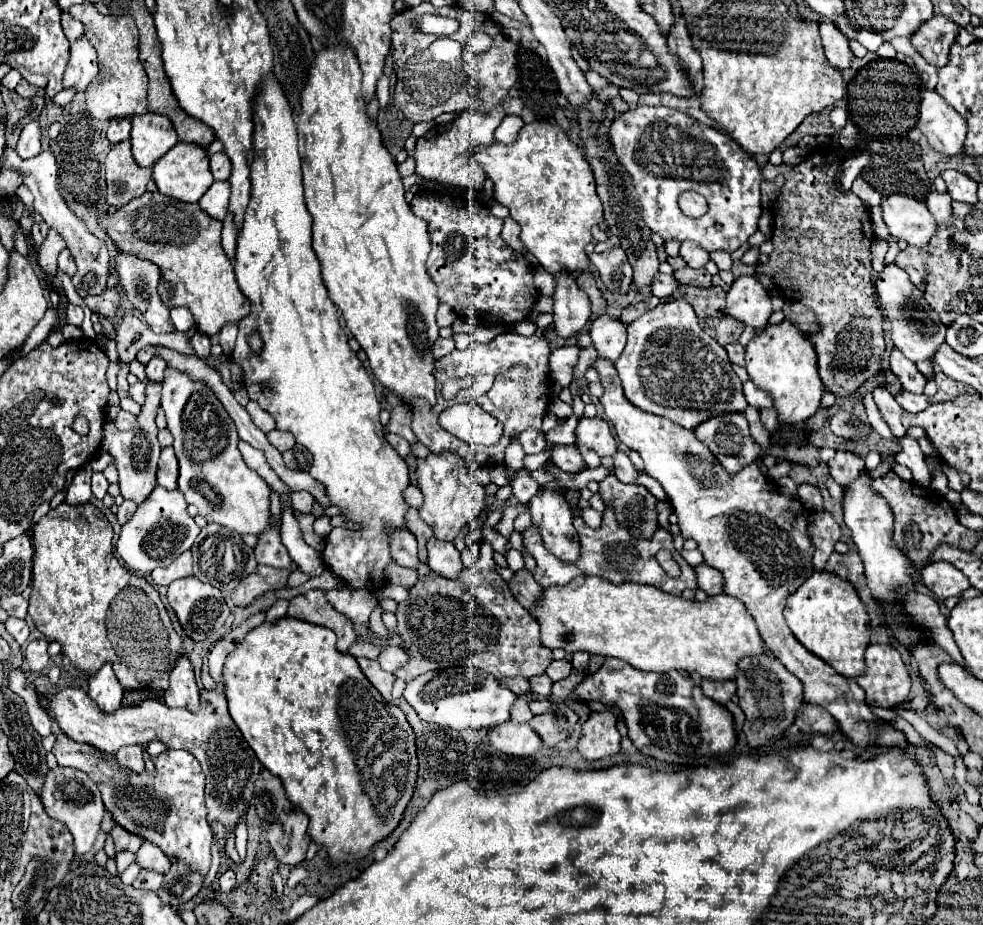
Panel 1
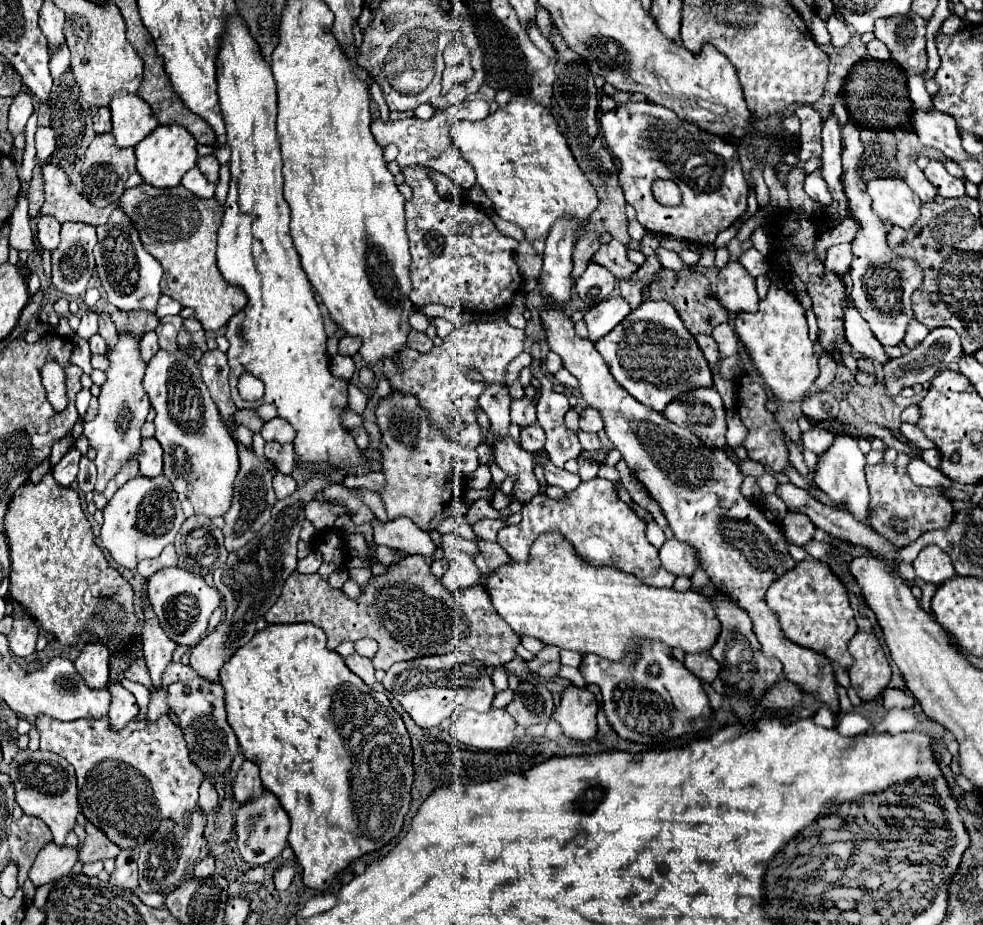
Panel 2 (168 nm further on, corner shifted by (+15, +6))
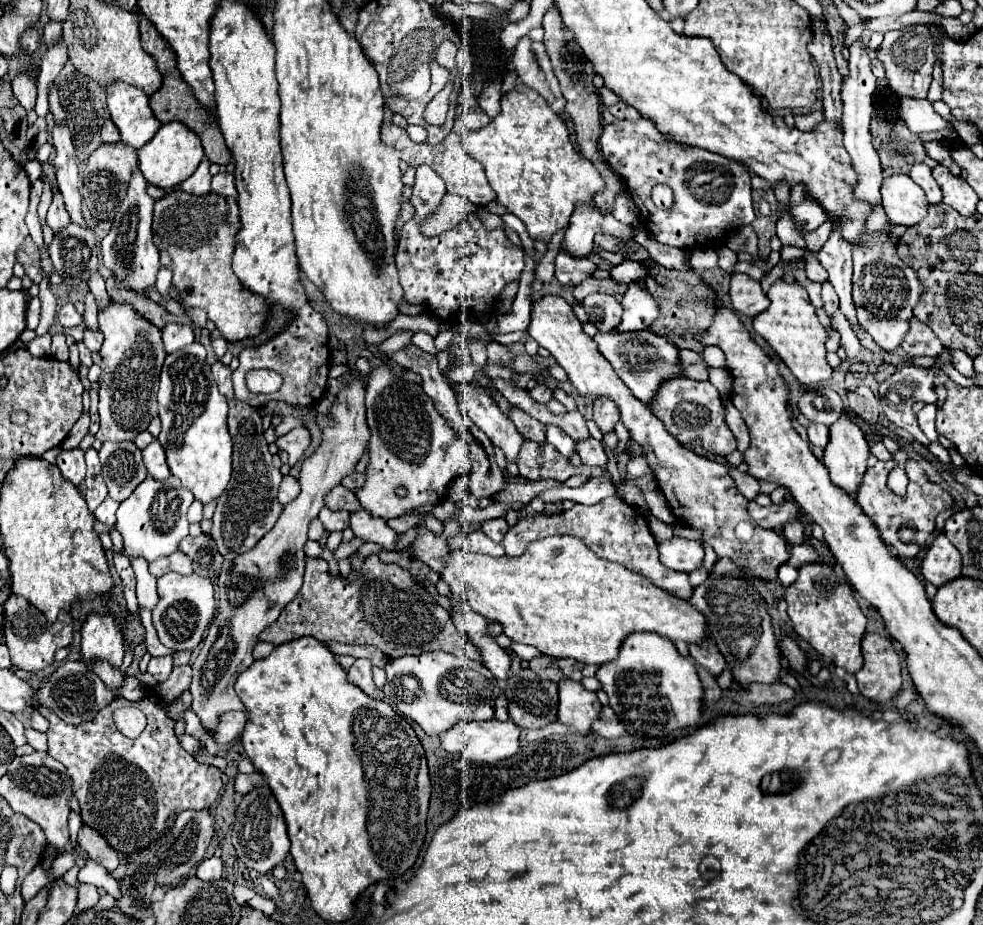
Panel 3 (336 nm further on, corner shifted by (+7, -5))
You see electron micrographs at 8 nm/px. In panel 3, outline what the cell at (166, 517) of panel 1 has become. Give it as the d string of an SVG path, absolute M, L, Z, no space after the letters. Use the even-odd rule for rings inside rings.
M147 477L117 509L117 523L115 529L123 537L123 551L129 559L143 557L147 563L153 563L159 557L167 557L179 549L181 539L189 535L189 521L187 509L195 501L193 493L181 487L179 479L165 479L155 481Z

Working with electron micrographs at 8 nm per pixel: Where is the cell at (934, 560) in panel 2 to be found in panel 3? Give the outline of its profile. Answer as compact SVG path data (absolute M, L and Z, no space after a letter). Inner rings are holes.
M945 535L935 537L931 543L927 555L923 557L921 573L925 581L933 583L935 587L941 587L943 583L953 581L961 575L961 555Z

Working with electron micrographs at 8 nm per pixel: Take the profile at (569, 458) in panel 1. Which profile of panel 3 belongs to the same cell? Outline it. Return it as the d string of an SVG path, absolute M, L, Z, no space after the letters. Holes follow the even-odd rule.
M513 407L511 411L511 421L515 423L517 431L529 439L529 441L537 441L537 443L543 443L545 441L545 425L533 417L529 417L527 413L523 413L521 409Z

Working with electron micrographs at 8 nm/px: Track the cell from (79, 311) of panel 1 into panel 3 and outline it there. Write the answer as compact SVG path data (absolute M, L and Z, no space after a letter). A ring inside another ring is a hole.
M67 303L67 305L63 305L63 307L59 309L57 319L59 319L59 323L61 323L63 327L75 327L75 325L81 323L83 317L75 311L75 305L73 305L73 303Z

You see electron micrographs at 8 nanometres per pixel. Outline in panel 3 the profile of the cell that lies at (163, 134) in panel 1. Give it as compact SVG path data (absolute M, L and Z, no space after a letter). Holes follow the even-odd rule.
M115 83L107 87L107 107L127 147L141 149L161 127L149 107L149 97L133 85Z

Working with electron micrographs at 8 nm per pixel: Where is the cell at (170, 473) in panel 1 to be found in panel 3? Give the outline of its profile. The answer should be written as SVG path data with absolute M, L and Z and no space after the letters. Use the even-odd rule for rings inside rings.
M153 441L145 451L143 451L143 461L145 461L145 467L149 471L149 475L157 481L163 481L167 479L171 473L169 473L169 467L167 467L167 461L165 461L165 451L163 447L159 445L159 441Z

